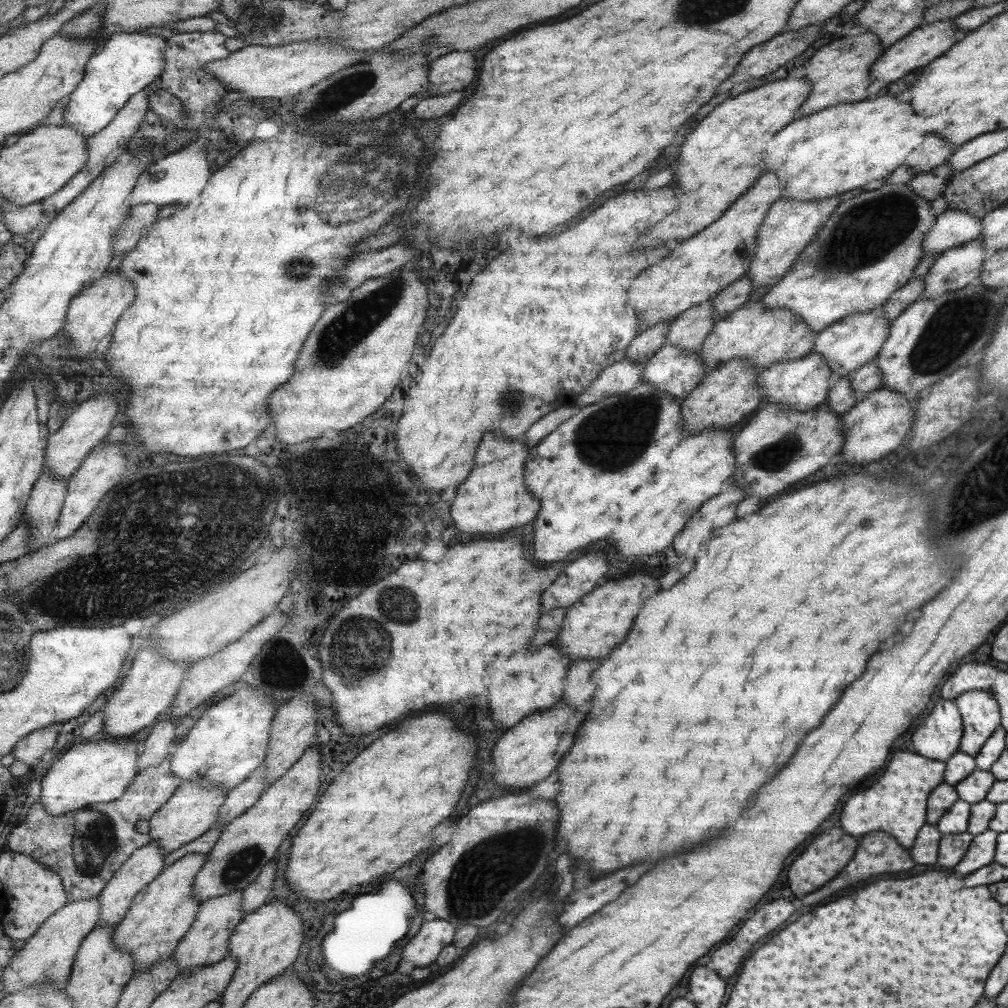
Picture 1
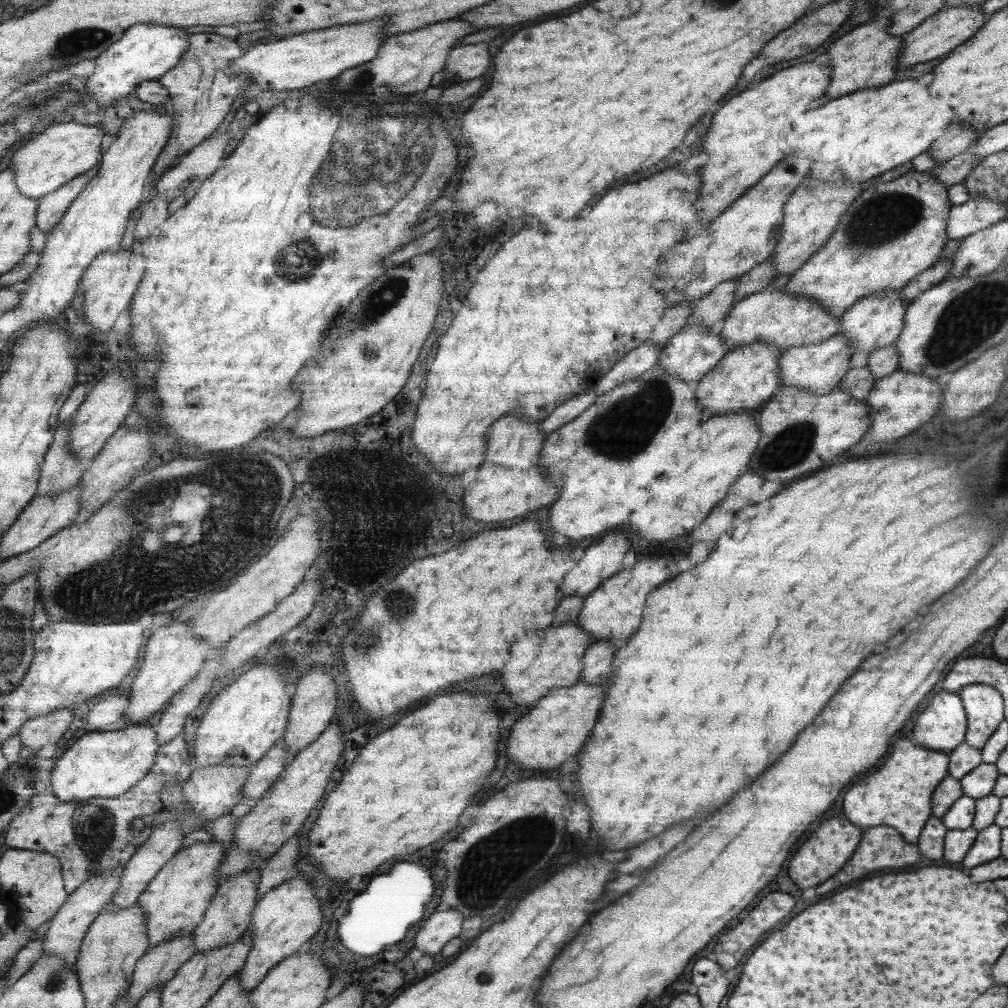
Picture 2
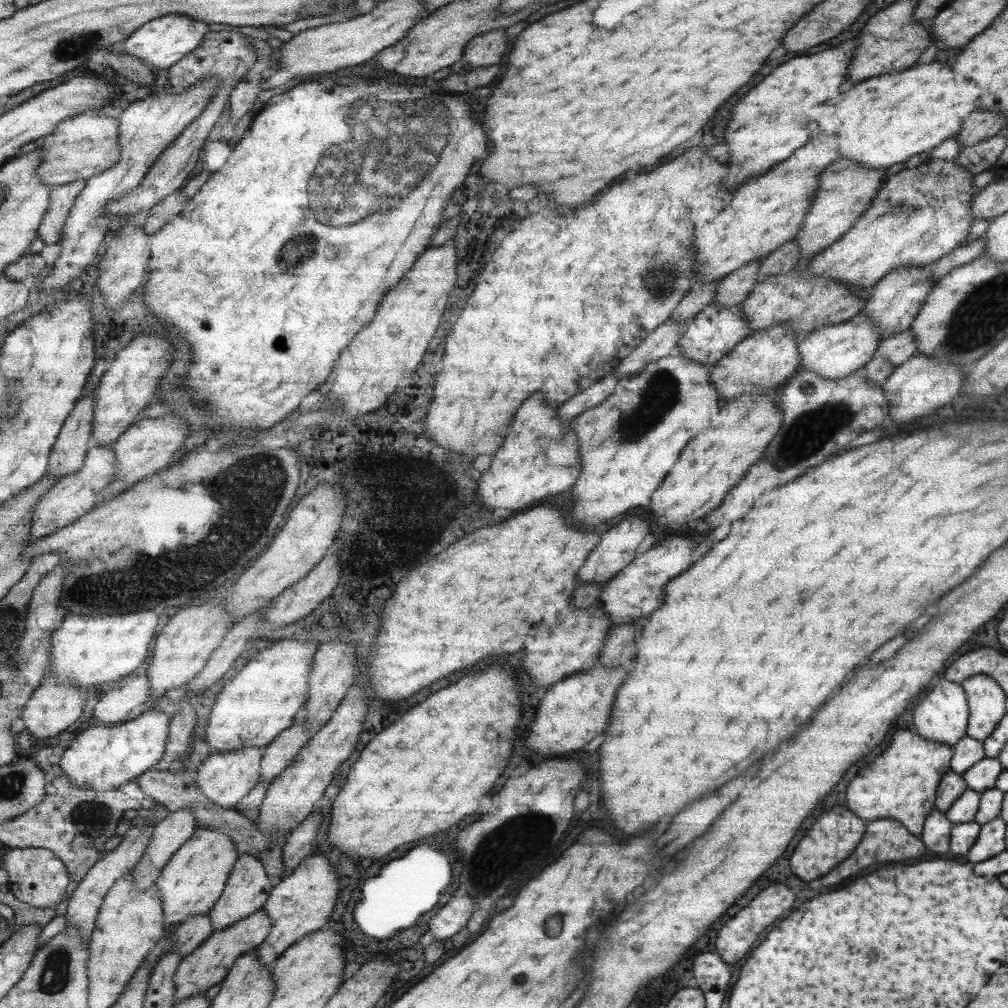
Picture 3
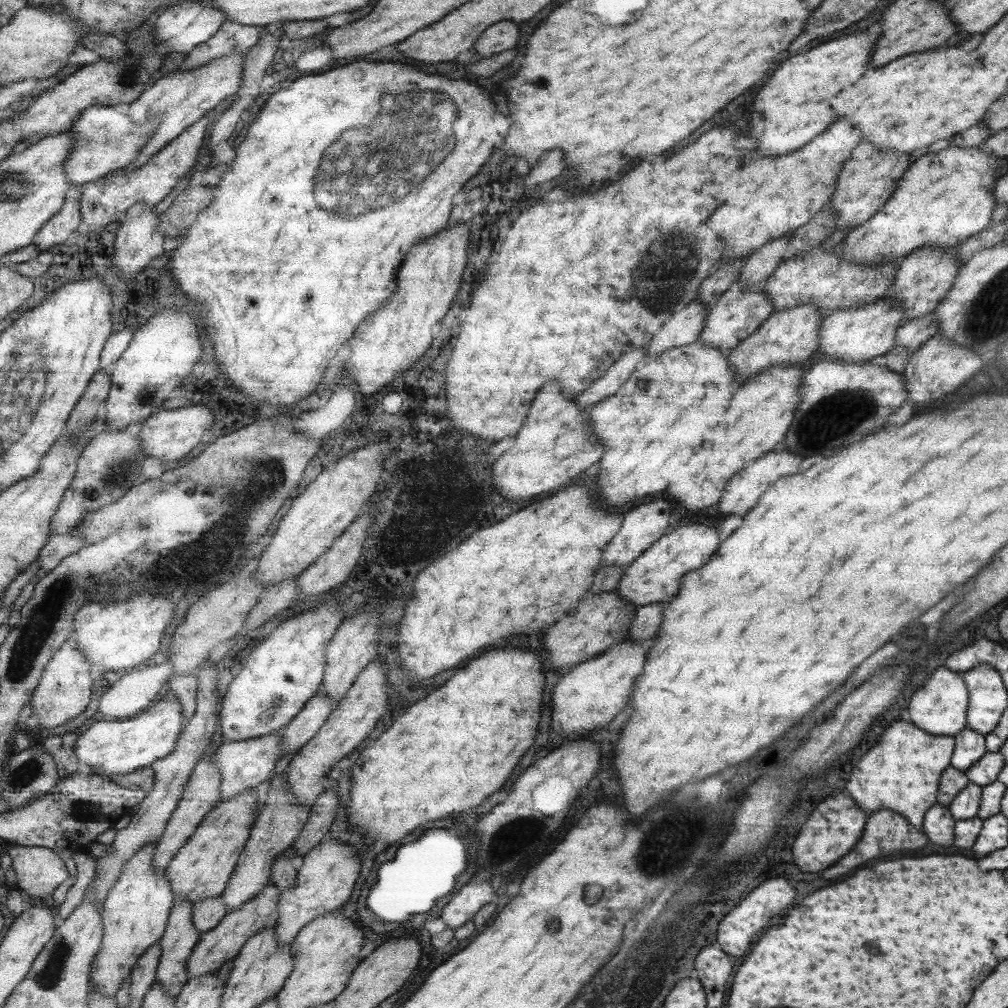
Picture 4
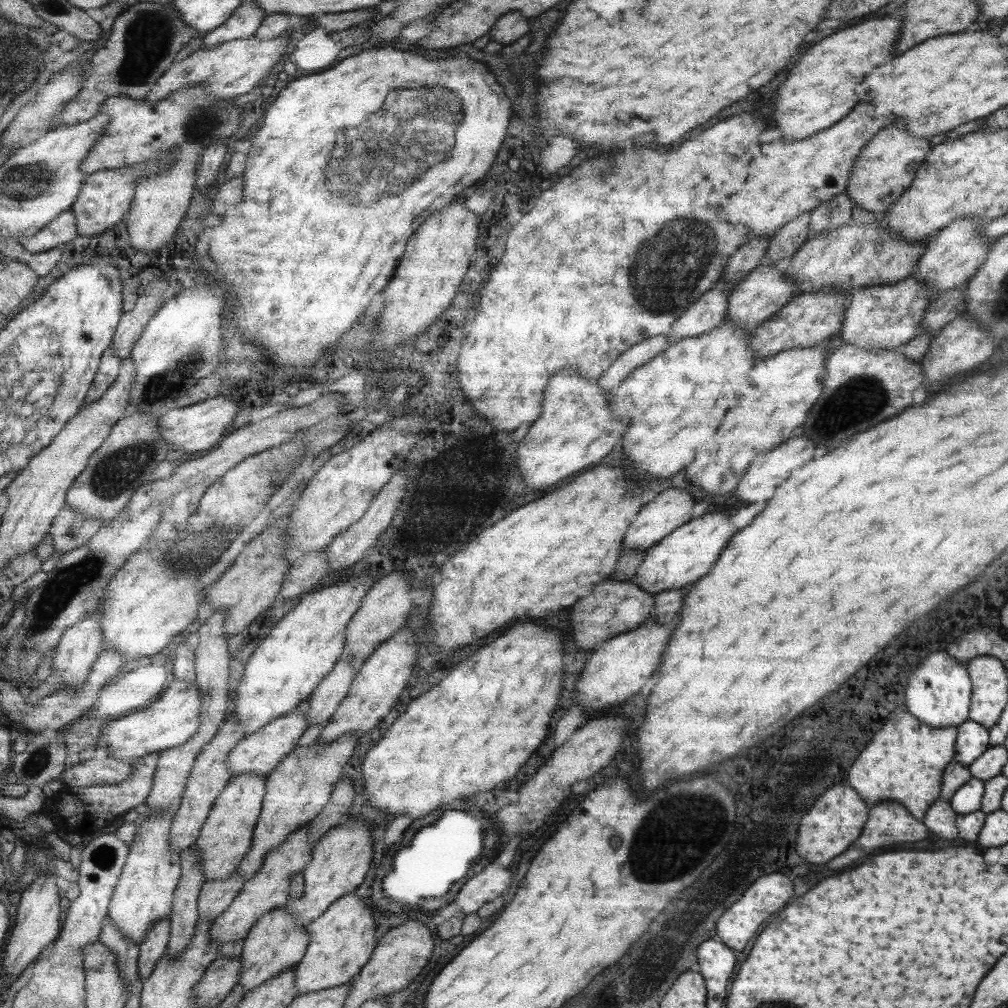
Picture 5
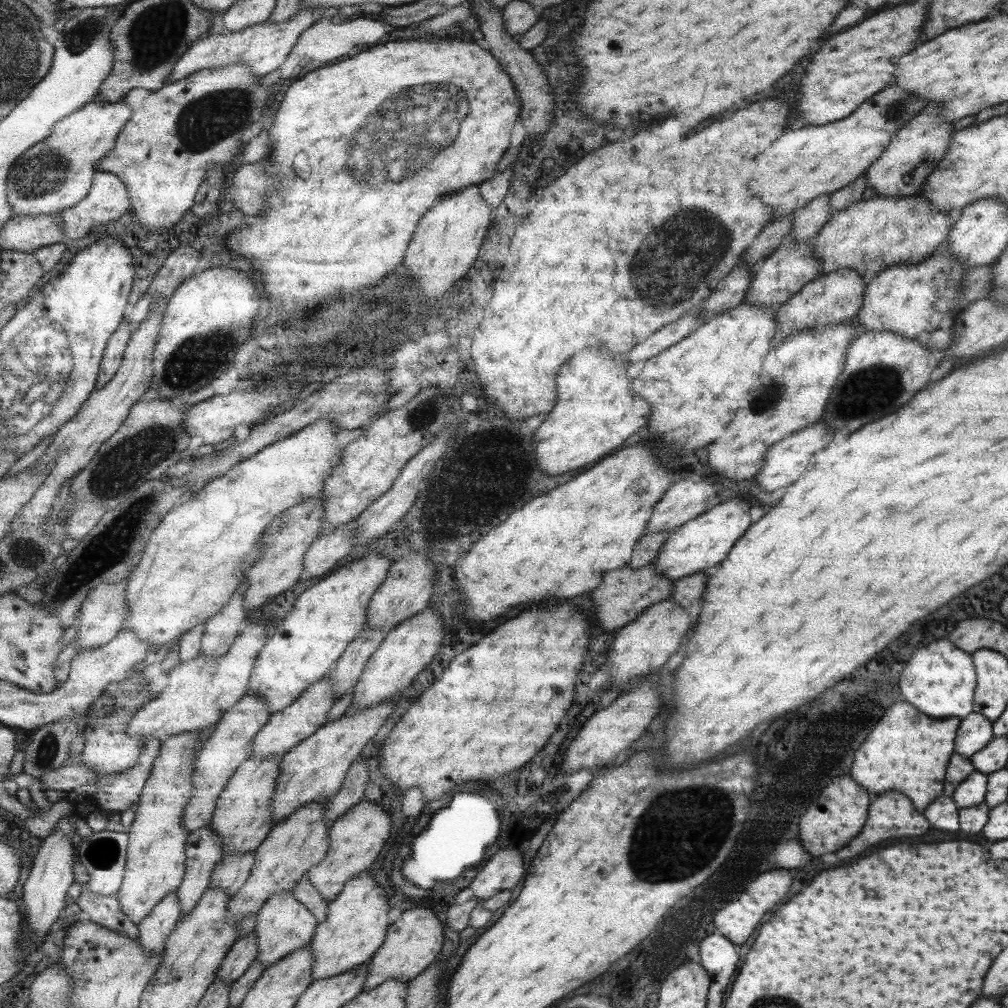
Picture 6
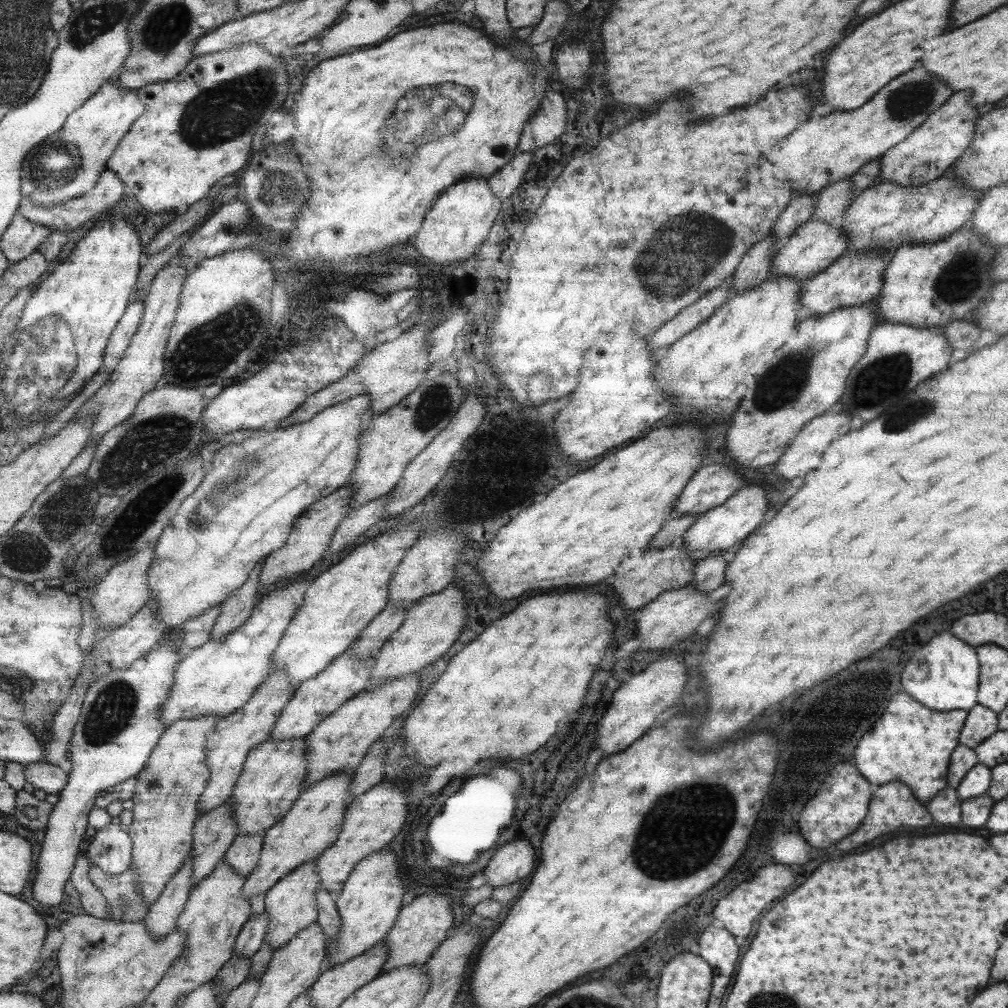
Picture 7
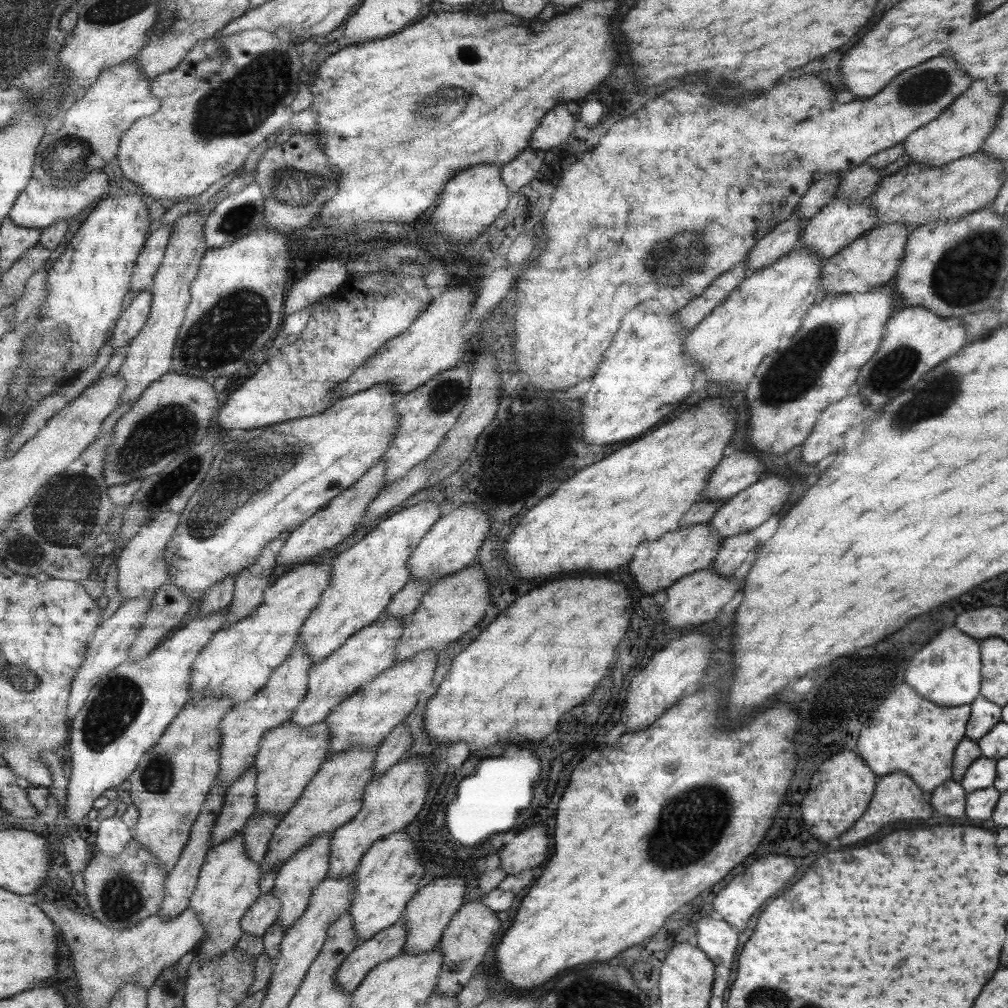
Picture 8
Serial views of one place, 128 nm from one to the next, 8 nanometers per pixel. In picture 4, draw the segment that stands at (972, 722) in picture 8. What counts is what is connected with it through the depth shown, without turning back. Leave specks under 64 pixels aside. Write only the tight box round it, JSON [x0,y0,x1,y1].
[950,728,986,771]

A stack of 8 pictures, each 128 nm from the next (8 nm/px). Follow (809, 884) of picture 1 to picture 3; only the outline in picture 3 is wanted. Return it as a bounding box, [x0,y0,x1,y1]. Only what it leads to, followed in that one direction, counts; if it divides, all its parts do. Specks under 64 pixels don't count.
[789,806,865,882]

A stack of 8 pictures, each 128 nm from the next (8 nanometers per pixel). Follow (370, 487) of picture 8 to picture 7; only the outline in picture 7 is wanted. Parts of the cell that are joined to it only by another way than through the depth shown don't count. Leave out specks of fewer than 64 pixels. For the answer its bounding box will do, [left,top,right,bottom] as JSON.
[258,485,354,587]

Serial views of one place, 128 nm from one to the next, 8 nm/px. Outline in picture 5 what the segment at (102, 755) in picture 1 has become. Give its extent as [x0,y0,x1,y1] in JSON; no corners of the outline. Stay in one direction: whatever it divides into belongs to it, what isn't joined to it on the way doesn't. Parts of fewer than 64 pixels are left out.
[100,678,200,762]

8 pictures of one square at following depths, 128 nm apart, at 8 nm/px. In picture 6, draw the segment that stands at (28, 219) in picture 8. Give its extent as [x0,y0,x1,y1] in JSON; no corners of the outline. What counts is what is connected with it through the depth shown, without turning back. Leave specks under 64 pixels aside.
[57,170,131,240]

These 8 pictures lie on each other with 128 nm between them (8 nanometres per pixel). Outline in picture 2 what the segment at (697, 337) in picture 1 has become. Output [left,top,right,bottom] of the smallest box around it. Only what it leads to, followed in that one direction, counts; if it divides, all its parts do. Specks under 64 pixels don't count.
[686,279,737,332]

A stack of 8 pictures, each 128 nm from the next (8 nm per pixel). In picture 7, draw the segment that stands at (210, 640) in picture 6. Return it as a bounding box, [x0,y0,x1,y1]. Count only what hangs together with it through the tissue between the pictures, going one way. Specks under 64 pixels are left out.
[209,562,261,639]

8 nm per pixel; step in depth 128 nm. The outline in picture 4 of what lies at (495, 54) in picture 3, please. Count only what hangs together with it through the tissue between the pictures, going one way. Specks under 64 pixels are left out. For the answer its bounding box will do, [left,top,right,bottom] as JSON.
[473,20,519,58]

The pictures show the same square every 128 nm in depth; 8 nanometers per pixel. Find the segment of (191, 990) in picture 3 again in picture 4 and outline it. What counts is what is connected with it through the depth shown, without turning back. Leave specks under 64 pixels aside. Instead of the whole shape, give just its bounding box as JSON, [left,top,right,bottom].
[186,880,280,978]

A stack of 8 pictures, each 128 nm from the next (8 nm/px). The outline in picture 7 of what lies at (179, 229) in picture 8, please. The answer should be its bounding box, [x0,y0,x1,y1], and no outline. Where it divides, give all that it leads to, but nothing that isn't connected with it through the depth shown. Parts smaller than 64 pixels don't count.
[75,251,189,442]

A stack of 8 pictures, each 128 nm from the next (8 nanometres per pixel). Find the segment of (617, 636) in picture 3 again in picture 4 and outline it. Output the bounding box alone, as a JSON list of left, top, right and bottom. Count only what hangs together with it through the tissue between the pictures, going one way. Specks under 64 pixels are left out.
[625,602,665,642]

